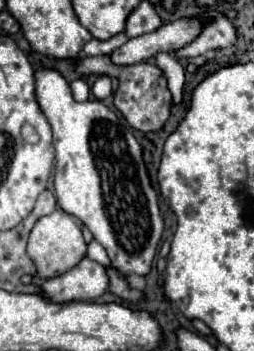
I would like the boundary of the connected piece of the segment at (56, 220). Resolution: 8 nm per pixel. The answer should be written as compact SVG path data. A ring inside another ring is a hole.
M57 209L57 211L53 211L53 215L45 215L35 223L35 227L29 235L27 253L37 265L37 275L41 279L51 279L55 275L67 273L71 267L77 267L79 259L83 259L83 255L87 253L87 243L81 235L77 221L63 209ZM55 213L59 213L59 215L55 215Z

